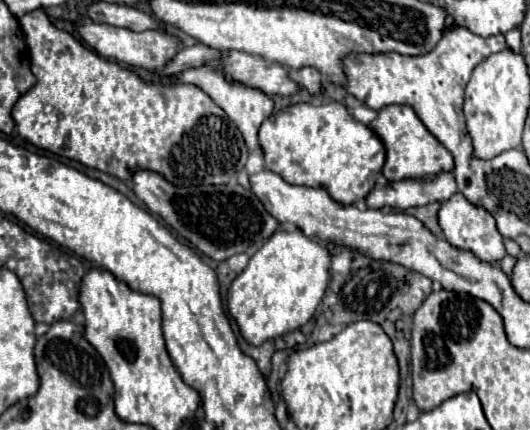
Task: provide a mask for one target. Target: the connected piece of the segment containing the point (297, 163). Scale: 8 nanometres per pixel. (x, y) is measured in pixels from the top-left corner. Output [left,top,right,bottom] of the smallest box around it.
[258,102,386,204]

